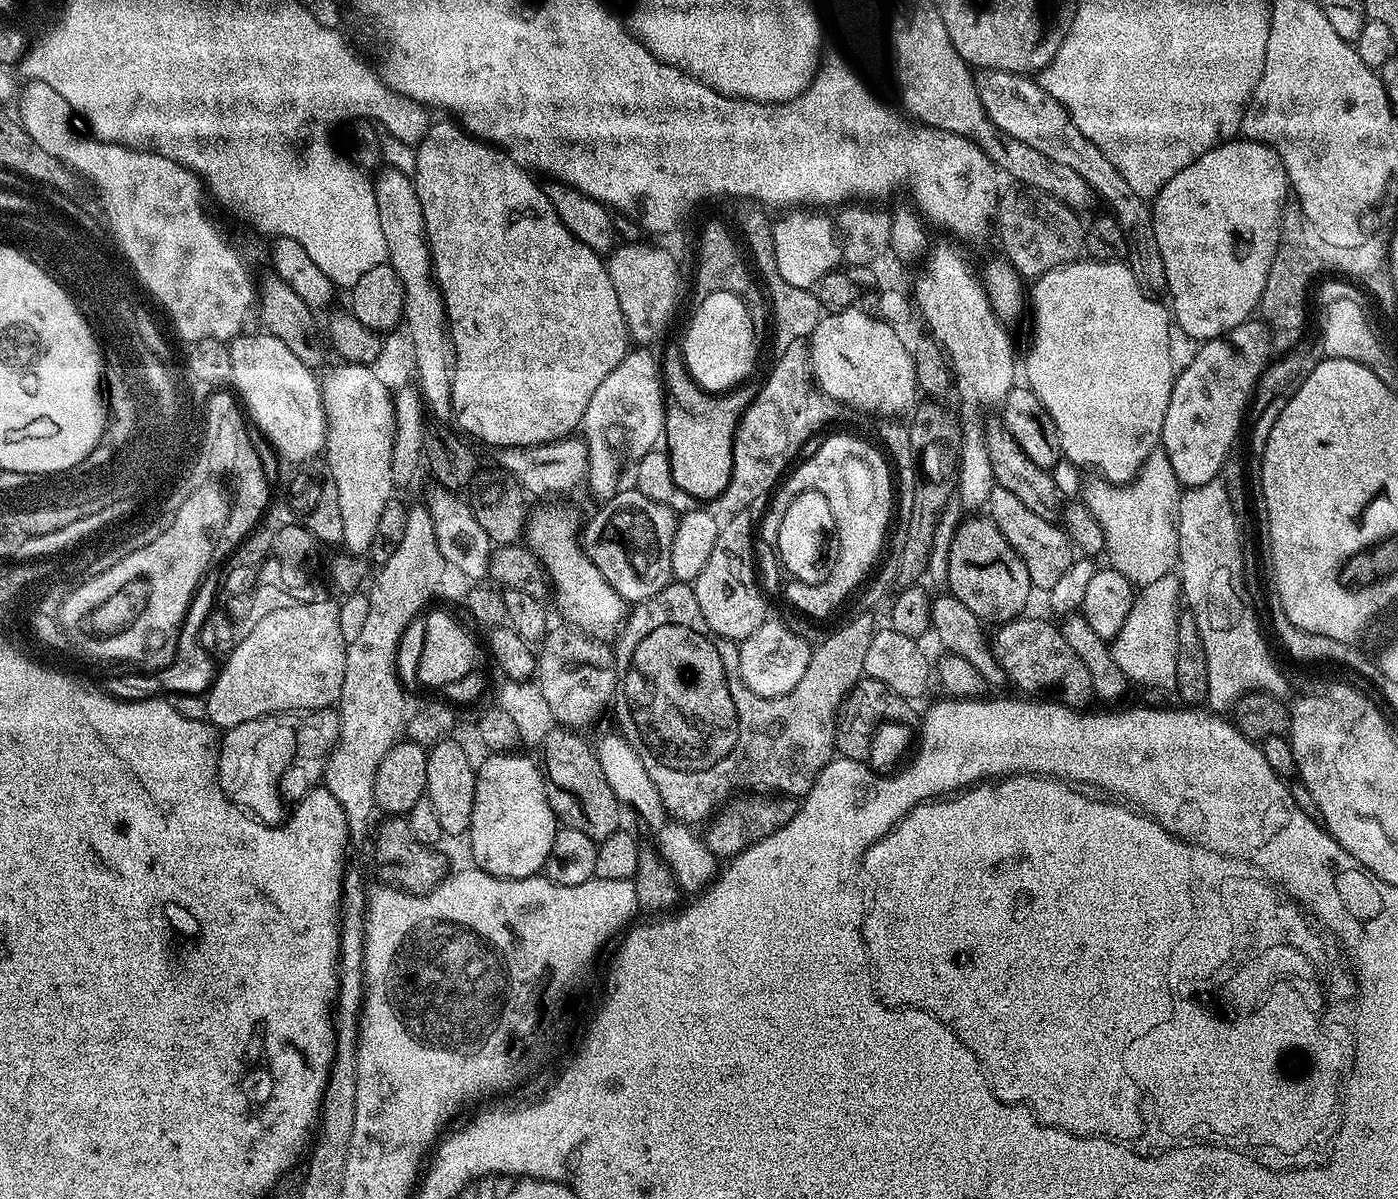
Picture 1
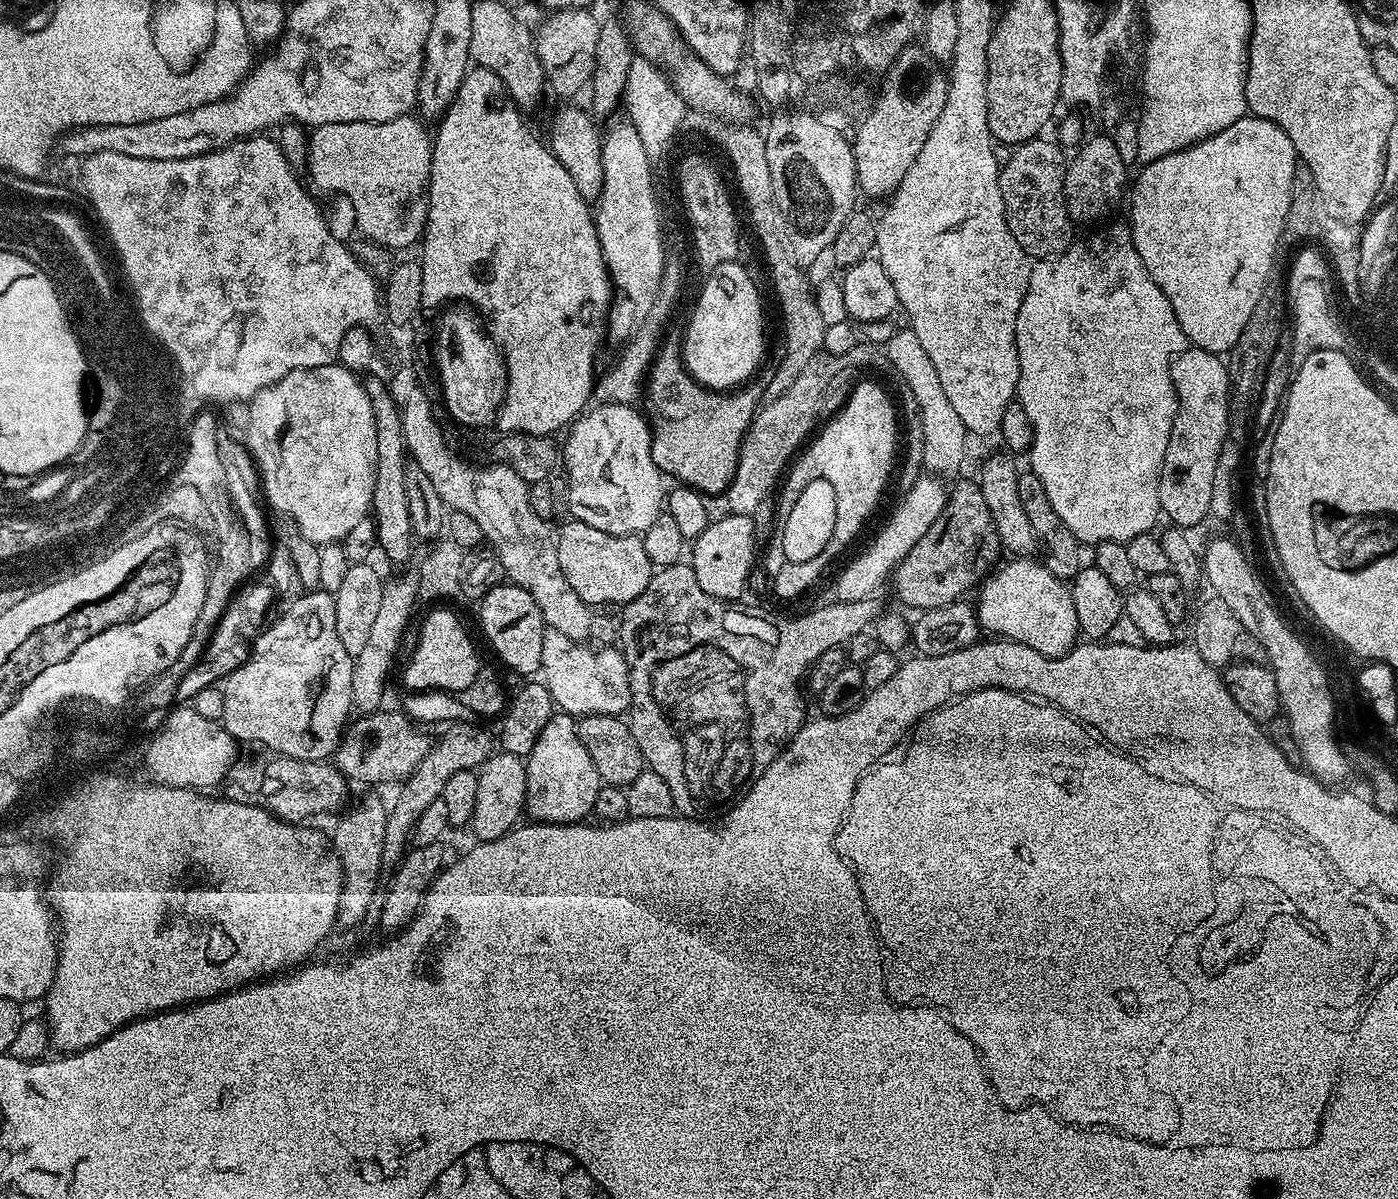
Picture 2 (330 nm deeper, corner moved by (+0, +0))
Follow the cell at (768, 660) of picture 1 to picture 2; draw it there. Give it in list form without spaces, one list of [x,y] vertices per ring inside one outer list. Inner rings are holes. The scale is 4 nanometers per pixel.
[[[922,474],[914,486],[905,489],[902,500],[895,508],[888,522],[881,528],[868,548],[860,553],[846,568],[840,572],[840,581],[836,592],[841,601],[862,601],[871,599],[876,590],[891,577],[902,558],[914,548],[919,538],[934,524],[934,519],[945,508],[947,487],[932,474]]]

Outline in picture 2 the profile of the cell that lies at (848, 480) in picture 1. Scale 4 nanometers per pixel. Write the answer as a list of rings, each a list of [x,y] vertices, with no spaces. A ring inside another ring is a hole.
[[[861,379],[848,393],[843,408],[833,415],[836,417],[828,425],[825,423],[815,433],[811,443],[795,457],[779,489],[781,513],[788,512],[790,506],[798,502],[798,494],[802,494],[802,486],[807,486],[815,480],[830,482],[830,486],[834,486],[834,499],[838,501],[838,510],[834,518],[834,534],[830,534],[830,542],[826,542],[826,550],[822,550],[822,554],[818,554],[815,558],[810,558],[810,562],[781,563],[781,568],[777,570],[776,577],[772,580],[772,588],[780,600],[798,599],[807,588],[815,586],[816,579],[835,562],[836,556],[843,554],[844,547],[863,530],[864,523],[871,518],[872,511],[879,506],[880,495],[883,494],[884,487],[888,484],[888,475],[892,472],[892,463],[895,460],[897,463],[897,405],[890,392],[888,397],[888,392],[882,385],[875,384],[872,380],[863,380]]]

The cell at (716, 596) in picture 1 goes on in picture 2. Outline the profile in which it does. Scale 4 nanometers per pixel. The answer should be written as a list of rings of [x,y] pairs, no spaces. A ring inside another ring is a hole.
[[[722,516],[713,519],[690,544],[690,563],[698,586],[725,602],[736,599],[748,588],[748,575],[756,560],[756,523],[750,516]]]

